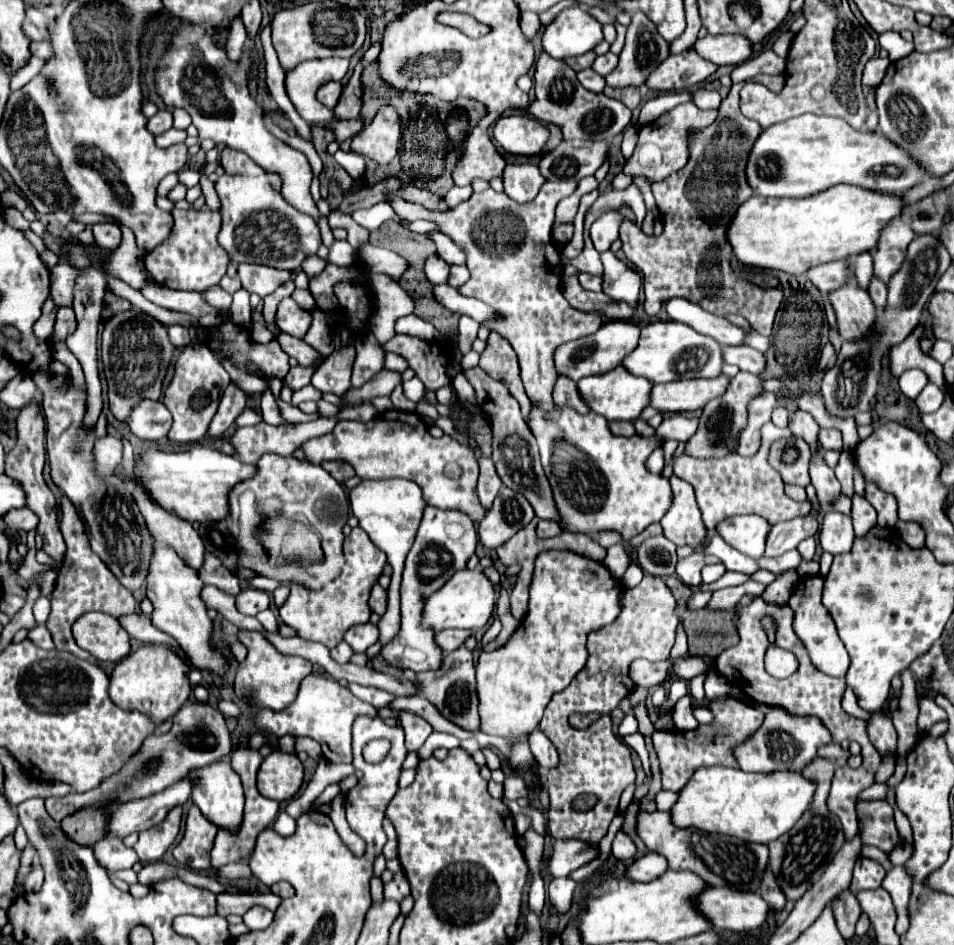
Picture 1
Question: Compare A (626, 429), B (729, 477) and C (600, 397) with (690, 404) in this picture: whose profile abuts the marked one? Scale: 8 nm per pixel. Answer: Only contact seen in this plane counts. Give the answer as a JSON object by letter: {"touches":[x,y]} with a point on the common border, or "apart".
{"A":"apart","B":"apart","C":{"touches":[647,395]}}

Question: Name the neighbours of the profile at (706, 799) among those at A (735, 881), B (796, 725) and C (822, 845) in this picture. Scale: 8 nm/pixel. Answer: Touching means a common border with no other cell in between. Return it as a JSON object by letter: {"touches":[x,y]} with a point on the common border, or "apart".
{"A":{"touches":[713,833]},"B":{"touches":[769,773]},"C":{"touches":[804,812]}}

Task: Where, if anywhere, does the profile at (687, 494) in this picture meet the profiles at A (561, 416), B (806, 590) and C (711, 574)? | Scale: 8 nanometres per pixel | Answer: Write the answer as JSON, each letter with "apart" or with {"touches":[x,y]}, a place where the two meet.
{"A":{"touches":[672,499]},"B":"apart","C":"apart"}

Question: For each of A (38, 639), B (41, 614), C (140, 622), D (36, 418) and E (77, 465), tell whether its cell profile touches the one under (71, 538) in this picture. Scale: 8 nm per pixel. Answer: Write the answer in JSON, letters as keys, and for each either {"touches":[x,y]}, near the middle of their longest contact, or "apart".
{"A":{"touches":[50,635]},"B":{"touches":[50,610]},"C":{"touches":[127,615]},"D":{"touches":[62,537]},"E":{"touches":[92,548]}}

